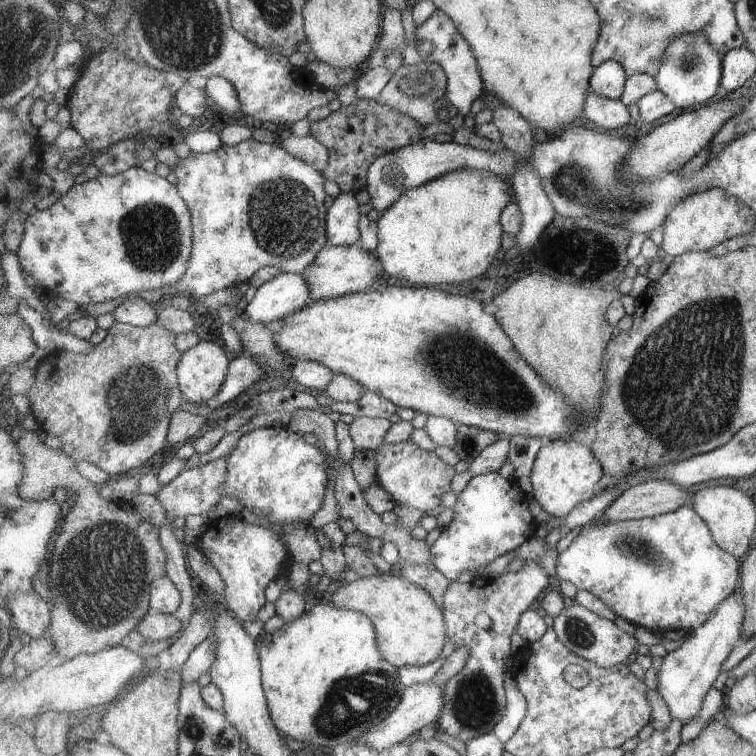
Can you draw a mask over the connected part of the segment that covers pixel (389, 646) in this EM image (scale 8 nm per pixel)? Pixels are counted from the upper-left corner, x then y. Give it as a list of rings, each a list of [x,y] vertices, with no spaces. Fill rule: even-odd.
[[[387,573],[344,582],[332,595],[332,604],[338,608],[357,610],[367,614],[377,628],[379,650],[383,658],[398,668],[429,666],[439,660],[449,642],[444,610],[429,590]]]

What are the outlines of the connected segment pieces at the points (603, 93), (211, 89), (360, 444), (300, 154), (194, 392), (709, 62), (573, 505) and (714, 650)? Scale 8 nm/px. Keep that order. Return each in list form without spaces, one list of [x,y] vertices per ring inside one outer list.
[[[609,60],[594,68],[590,90],[598,96],[620,100],[627,80],[625,68],[618,61]]]
[[[213,74],[207,76],[206,86],[204,88],[216,106],[227,116],[235,116],[239,118],[241,122],[244,122],[243,108],[241,108],[241,100],[239,100],[239,94],[235,90],[235,86],[221,74]]]
[[[357,417],[350,424],[351,436],[357,446],[356,450],[371,450],[376,452],[383,444],[383,437],[392,422],[387,419],[373,417]]]
[[[292,134],[283,139],[280,145],[292,156],[315,166],[321,172],[324,172],[329,166],[329,150],[311,134],[307,136]]]
[[[201,340],[195,348],[183,352],[177,372],[186,401],[208,404],[215,398],[228,377],[231,359],[227,349],[213,341]]]
[[[693,32],[693,34],[683,34],[675,38],[667,50],[665,58],[661,62],[663,66],[655,74],[655,80],[661,90],[678,108],[693,108],[699,104],[706,104],[711,100],[719,88],[723,78],[724,55],[713,46],[713,42],[707,40],[703,32]]]
[[[575,440],[545,441],[532,471],[533,498],[547,514],[556,518],[569,515],[583,502],[592,500],[602,491],[604,467],[592,450]]]
[[[741,591],[733,592],[729,598],[725,598],[715,612],[717,614],[690,634],[680,648],[667,653],[657,674],[656,690],[664,699],[672,719],[677,718],[683,724],[689,724],[695,720],[695,716],[699,716],[705,696],[713,689],[713,682],[723,670],[723,662],[743,637],[745,604]]]

